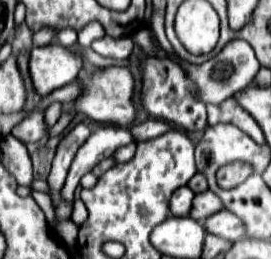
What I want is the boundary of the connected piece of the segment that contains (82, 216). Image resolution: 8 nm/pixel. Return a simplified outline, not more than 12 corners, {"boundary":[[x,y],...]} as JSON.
{"boundary":[[74,200],[72,222],[80,226],[88,218],[82,200]]}

